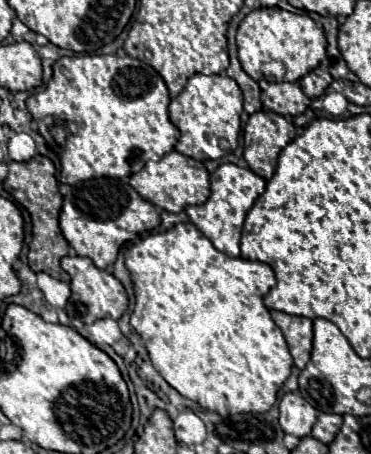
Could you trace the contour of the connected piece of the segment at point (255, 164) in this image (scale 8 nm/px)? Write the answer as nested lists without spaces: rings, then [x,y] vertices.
[[[260,110],[250,116],[244,128],[244,160],[250,170],[264,180],[270,180],[278,154],[296,136],[296,128],[284,116],[272,110]]]

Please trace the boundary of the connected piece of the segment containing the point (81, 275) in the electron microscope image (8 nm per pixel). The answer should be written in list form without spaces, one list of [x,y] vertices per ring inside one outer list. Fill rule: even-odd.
[[[66,256],[62,258],[62,268],[70,274],[70,286],[72,286],[72,306],[68,304],[66,310],[70,316],[80,318],[84,324],[92,324],[100,318],[114,318],[118,320],[126,308],[128,308],[128,294],[118,278],[114,278],[110,272],[100,270],[94,266],[90,258],[82,256]]]

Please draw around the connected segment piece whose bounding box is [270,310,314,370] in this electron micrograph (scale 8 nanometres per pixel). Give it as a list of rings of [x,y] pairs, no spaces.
[[[272,310],[270,314],[290,346],[294,366],[302,370],[310,362],[310,356],[312,356],[312,336],[314,336],[312,320],[302,316],[290,316],[278,310]]]

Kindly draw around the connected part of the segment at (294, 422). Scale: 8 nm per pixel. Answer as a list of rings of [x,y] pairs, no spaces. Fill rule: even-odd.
[[[288,392],[280,400],[280,426],[286,434],[304,438],[312,432],[318,412],[298,392]]]

